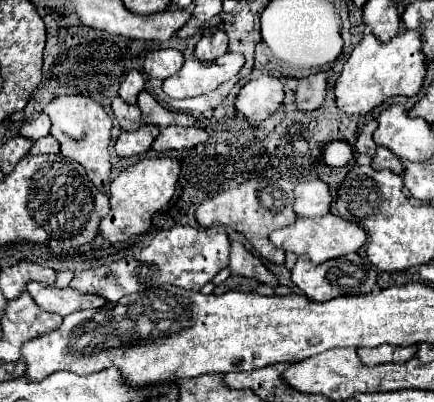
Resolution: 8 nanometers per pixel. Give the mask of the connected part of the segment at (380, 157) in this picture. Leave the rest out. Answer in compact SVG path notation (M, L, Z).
M379 147L377 149L377 153L375 153L375 157L373 157L373 165L371 167L375 167L377 171L379 169L389 169L389 171L393 171L393 173L403 173L403 165L401 165L401 159L399 157L395 157L389 149L385 149L385 147Z

